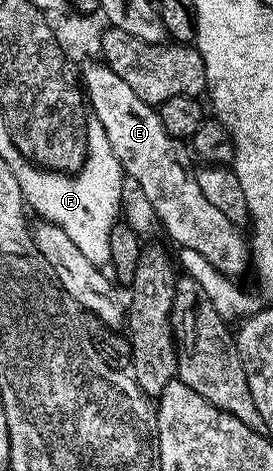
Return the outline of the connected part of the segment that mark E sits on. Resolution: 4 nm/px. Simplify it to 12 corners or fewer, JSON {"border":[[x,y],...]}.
{"border":[[103,62],[82,87],[159,227],[224,276],[250,244],[159,111]]}

